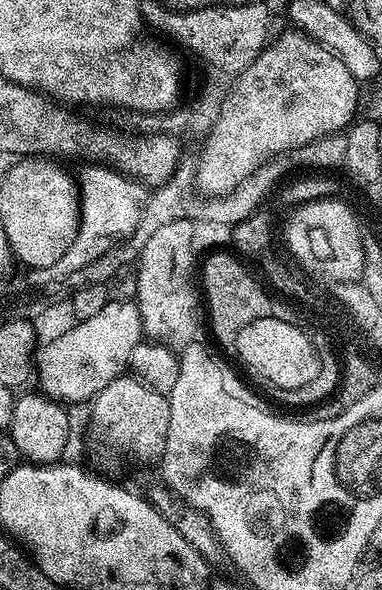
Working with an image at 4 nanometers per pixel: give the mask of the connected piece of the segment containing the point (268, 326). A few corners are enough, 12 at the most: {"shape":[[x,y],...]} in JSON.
{"shape":[[264,314],[234,355],[275,388],[313,382],[311,344]]}

